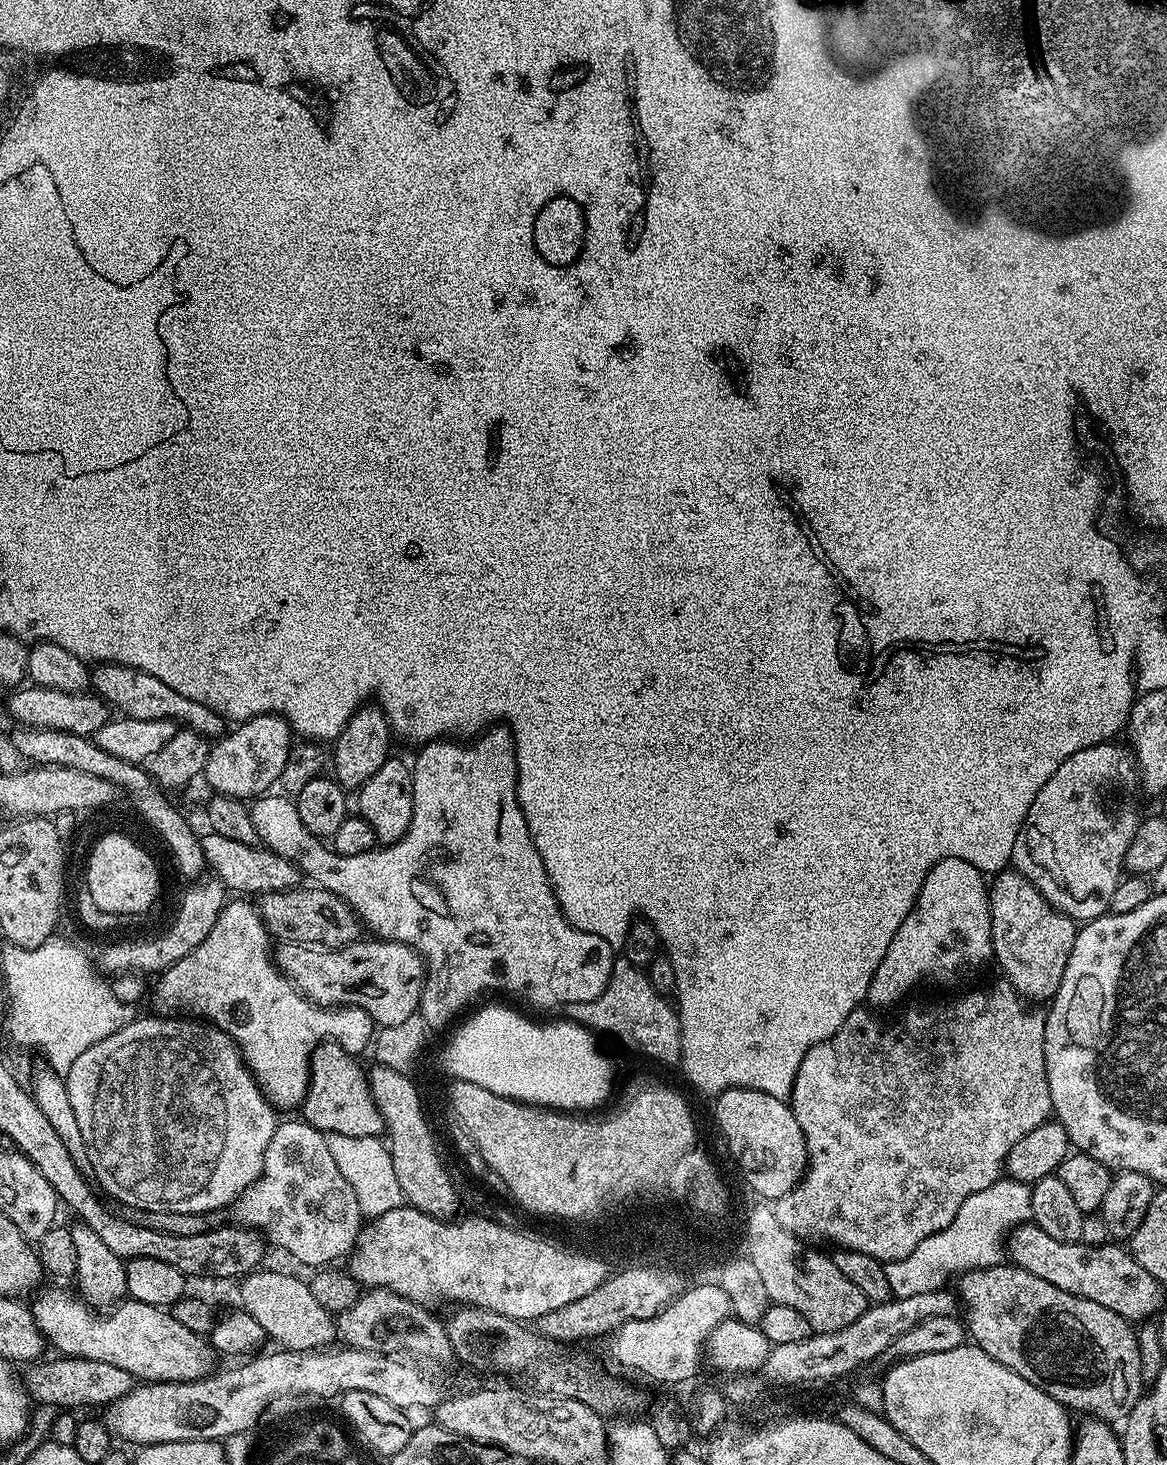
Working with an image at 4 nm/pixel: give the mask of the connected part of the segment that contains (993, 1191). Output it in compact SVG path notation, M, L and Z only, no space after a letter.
M1001 1178L986 1186L986 1190L970 1194L946 1230L930 1234L926 1242L914 1249L914 1254L884 1264L886 1282L890 1282L893 1297L908 1298L926 1291L938 1291L948 1284L948 1279L951 1281L962 1272L973 1272L976 1268L1005 1263L1008 1237L1015 1228L1031 1220L1032 1190L1027 1184L1011 1178Z

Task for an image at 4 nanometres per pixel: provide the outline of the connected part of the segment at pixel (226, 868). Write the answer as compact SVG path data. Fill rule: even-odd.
M211 830L200 837L202 854L206 854L206 862L211 875L224 883L225 889L232 894L248 894L244 892L277 892L290 890L301 883L302 873L293 860L282 858L268 848L255 844L246 846L242 842L233 842L231 838L222 838L222 834Z

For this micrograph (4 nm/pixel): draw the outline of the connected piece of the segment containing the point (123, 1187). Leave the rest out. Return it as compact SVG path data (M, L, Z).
M172 1014L151 1015L141 1015L130 1021L122 1030L110 1034L110 1038L102 1038L102 1042L90 1046L90 1050L80 1055L66 1074L70 1103L74 1108L75 1117L78 1118L89 1160L93 1164L95 1183L100 1183L114 1199L121 1200L132 1208L140 1208L139 1210L144 1212L209 1214L208 1212L214 1211L215 1208L225 1209L260 1177L266 1146L270 1146L278 1123L277 1109L273 1108L256 1084L252 1071L244 1063L239 1046L215 1024L200 1018L177 1018Z

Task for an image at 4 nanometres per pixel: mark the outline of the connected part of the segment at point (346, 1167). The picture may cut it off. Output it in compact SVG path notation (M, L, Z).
M331 1133L328 1136L328 1145L334 1163L338 1170L342 1170L342 1178L350 1182L350 1190L354 1190L354 1198L358 1198L361 1217L375 1218L386 1214L386 1210L405 1207L404 1191L394 1174L392 1153L380 1136L347 1137L344 1134Z

